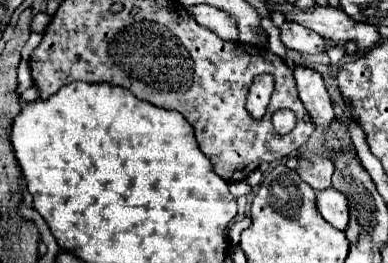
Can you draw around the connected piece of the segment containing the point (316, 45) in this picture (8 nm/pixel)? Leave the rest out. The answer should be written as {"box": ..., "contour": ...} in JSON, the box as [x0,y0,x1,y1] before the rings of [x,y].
{"box":[281,21,325,53],"contour":[[[283,21],[281,25],[281,41],[295,51],[301,53],[319,53],[325,49],[325,41],[321,35],[313,33],[311,29],[303,27],[295,21]]]}

